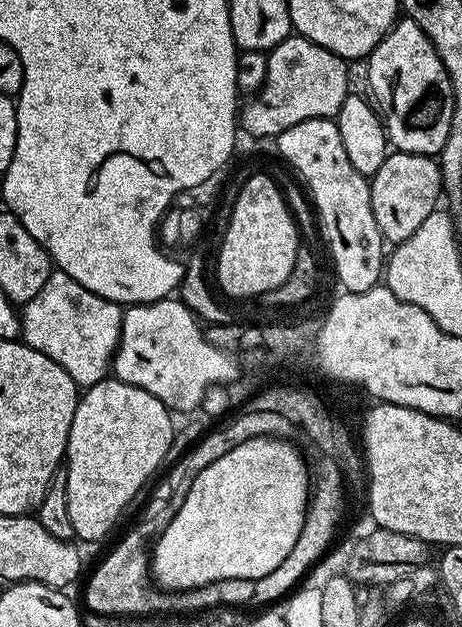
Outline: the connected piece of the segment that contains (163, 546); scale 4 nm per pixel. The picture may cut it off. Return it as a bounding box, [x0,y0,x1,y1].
[150,433,310,593]

